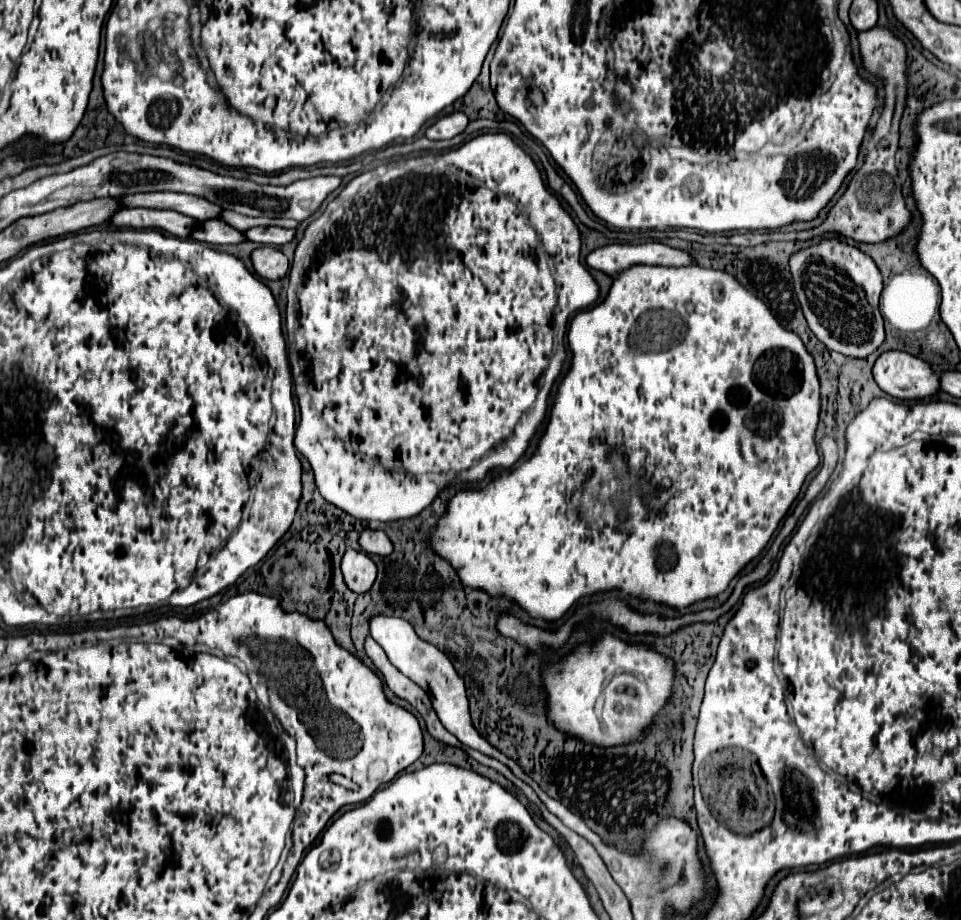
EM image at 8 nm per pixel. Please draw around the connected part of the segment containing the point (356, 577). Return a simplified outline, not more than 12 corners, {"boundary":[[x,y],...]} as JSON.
{"boundary":[[347,550],[345,584],[355,594],[373,586],[377,566],[369,554]]}

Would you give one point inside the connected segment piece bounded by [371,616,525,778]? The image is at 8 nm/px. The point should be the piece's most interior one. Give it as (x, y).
(425, 665)

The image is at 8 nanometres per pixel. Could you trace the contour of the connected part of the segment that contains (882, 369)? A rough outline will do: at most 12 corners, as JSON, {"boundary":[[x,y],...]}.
{"boundary":[[899,350],[875,360],[873,378],[899,400],[927,398],[939,376]]}

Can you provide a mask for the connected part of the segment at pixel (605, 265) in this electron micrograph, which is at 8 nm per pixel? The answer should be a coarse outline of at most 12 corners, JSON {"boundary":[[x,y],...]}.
{"boundary":[[661,242],[609,244],[587,264],[609,276],[625,268],[691,266],[693,258]]}

